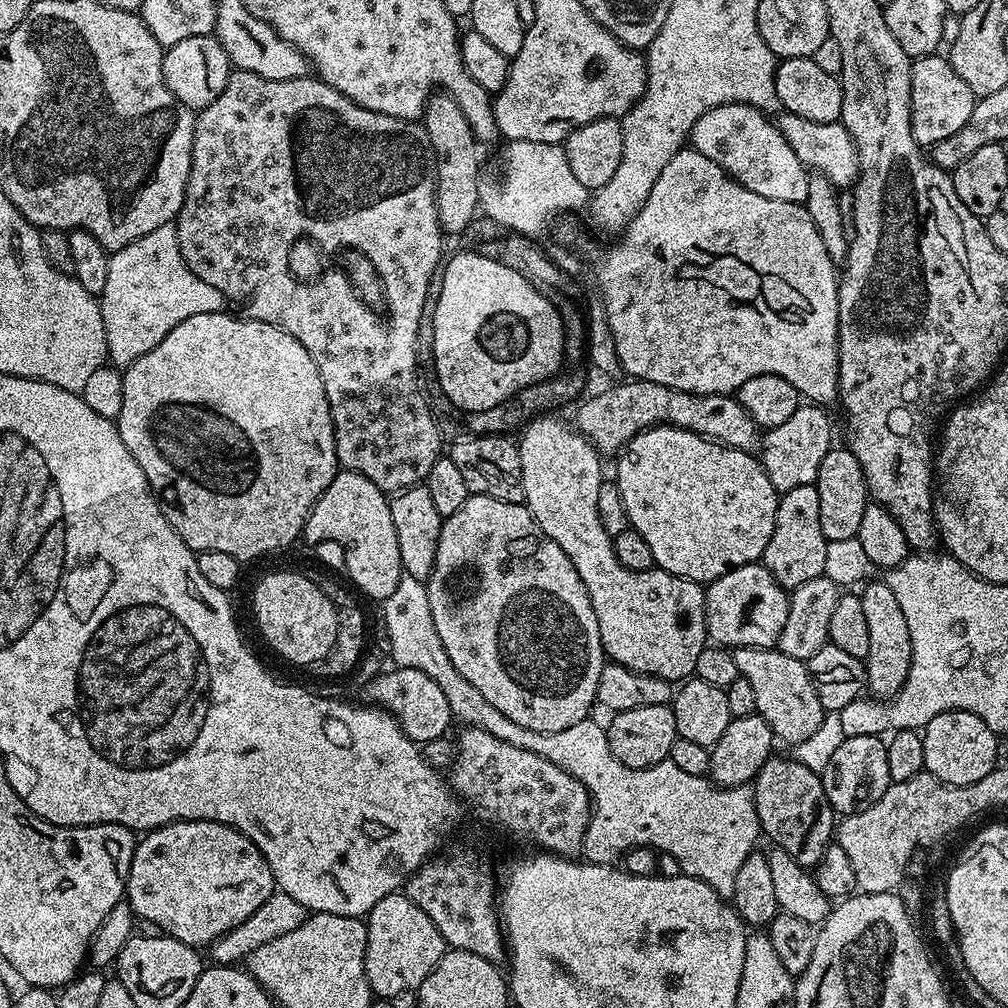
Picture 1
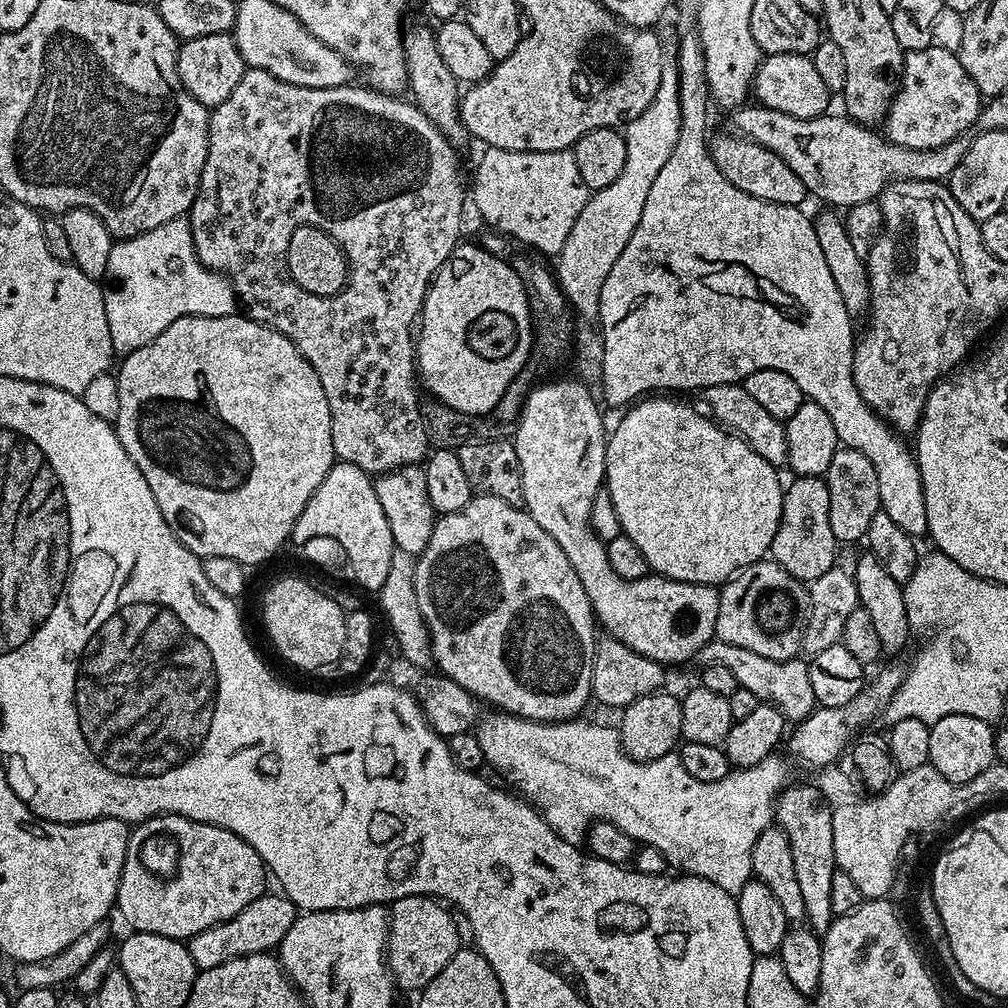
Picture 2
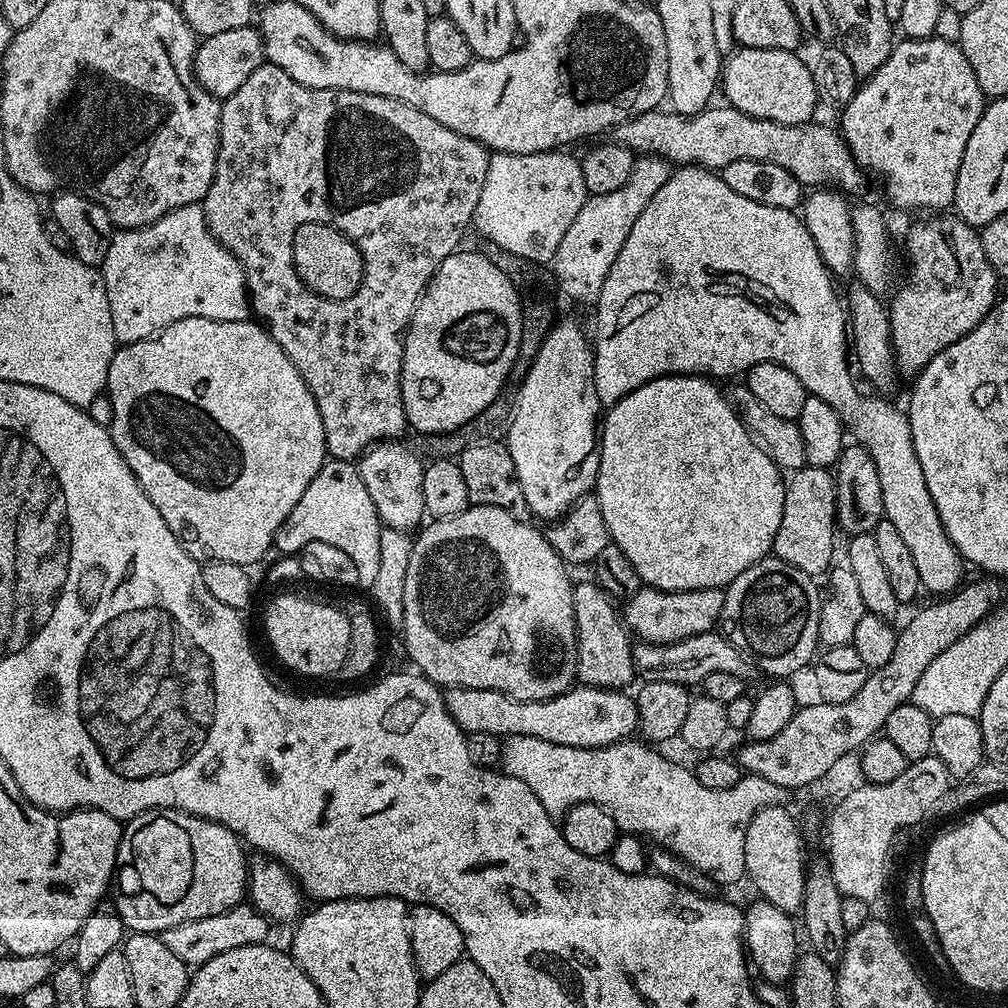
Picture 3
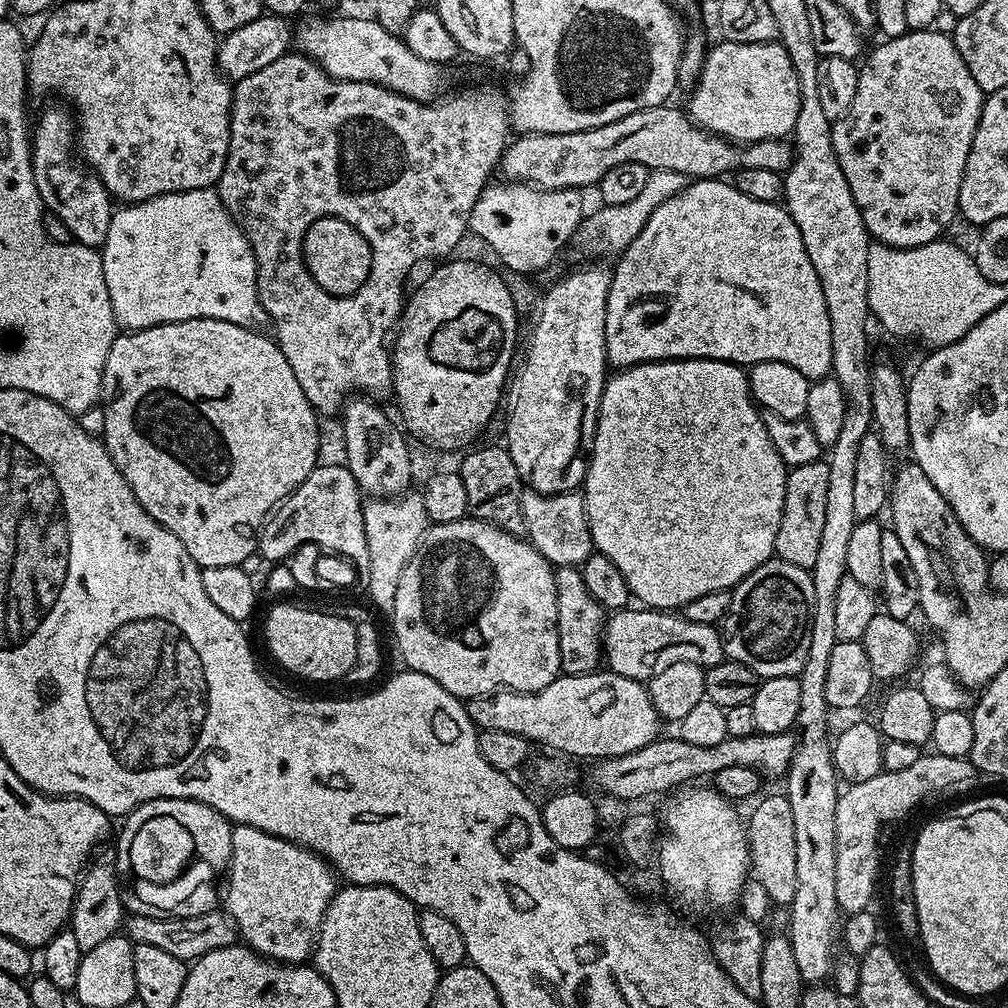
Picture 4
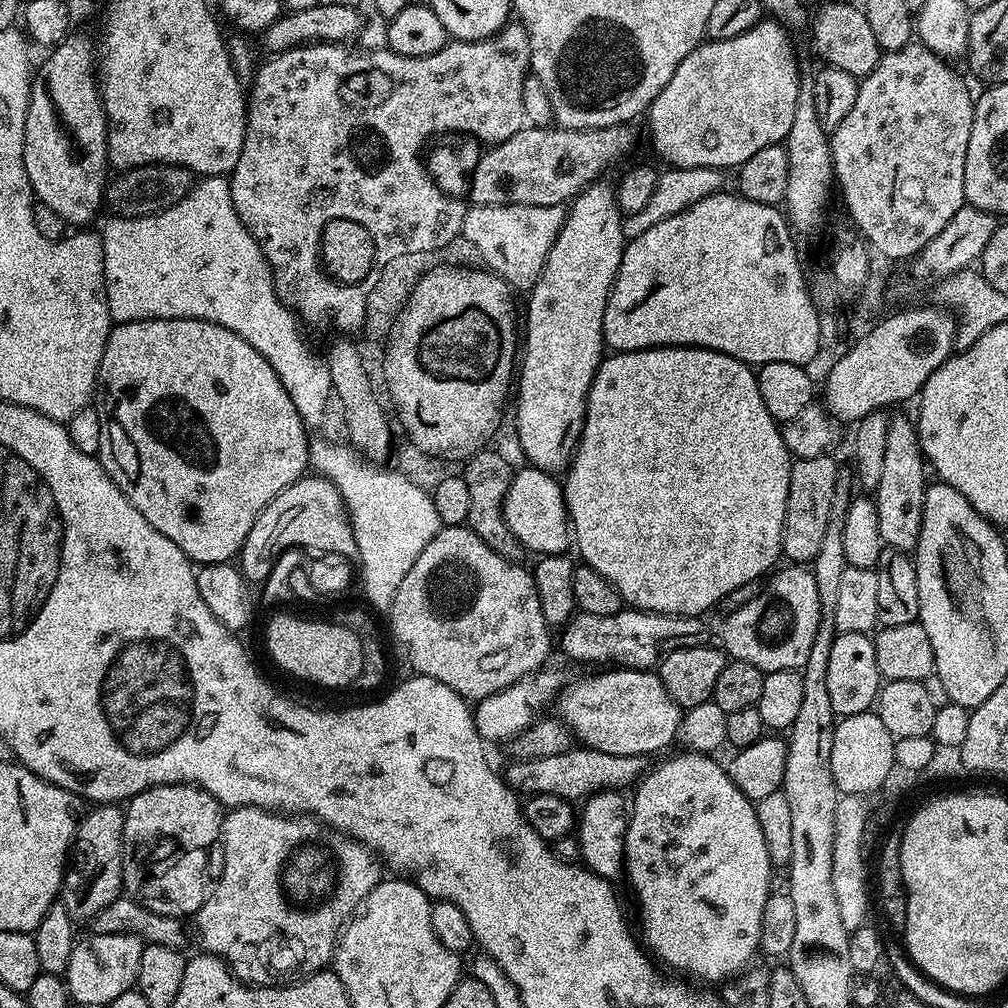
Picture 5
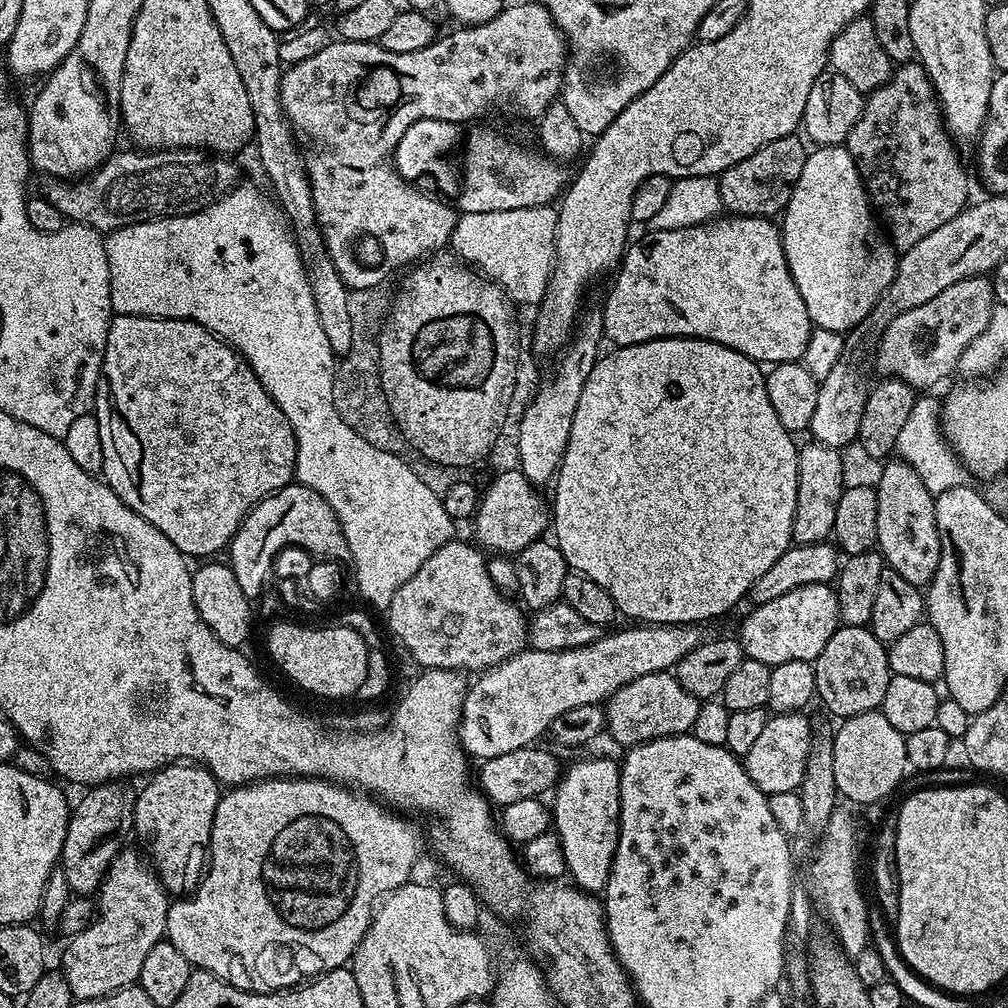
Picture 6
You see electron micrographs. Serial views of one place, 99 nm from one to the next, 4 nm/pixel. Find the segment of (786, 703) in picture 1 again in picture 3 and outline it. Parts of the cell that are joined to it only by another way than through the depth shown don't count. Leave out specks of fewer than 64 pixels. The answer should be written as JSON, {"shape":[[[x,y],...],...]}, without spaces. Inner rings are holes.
{"shape":[[[713,630],[694,634],[685,640],[679,640],[673,644],[646,644],[637,643],[631,649],[632,662],[636,665],[637,673],[653,680],[665,680],[685,686],[699,685],[706,678],[706,674],[714,674],[718,671],[725,674],[738,674],[746,682],[751,681],[753,665],[749,657],[739,652],[728,637],[719,631]],[[749,664],[749,665],[748,665]]]}

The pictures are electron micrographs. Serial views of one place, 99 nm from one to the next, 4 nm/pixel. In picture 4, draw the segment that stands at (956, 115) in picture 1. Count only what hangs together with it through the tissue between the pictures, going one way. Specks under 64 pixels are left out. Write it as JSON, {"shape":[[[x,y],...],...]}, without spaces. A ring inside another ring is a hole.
{"shape":[[[932,28],[909,30],[900,36],[881,39],[880,45],[863,57],[859,65],[858,91],[854,94],[854,102],[850,102],[850,110],[838,117],[832,126],[834,154],[838,158],[838,166],[842,166],[842,174],[846,174],[846,182],[850,186],[850,194],[854,194],[854,202],[862,214],[862,222],[866,226],[869,237],[877,244],[894,246],[895,248],[917,248],[941,239],[944,232],[958,216],[958,190],[962,186],[962,174],[966,170],[966,158],[970,154],[970,146],[974,142],[974,130],[978,126],[980,111],[984,105],[985,93],[974,82],[970,70],[966,70],[966,62],[962,62],[962,54],[954,46],[951,35],[947,31],[936,32]]]}

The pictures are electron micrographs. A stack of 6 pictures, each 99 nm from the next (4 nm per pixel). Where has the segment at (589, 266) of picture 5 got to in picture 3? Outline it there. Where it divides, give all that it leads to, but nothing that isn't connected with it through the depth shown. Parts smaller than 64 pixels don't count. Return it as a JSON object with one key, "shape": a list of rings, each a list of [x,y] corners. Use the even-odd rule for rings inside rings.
{"shape":[[[557,319],[546,334],[538,354],[532,360],[530,374],[515,393],[516,413],[508,428],[506,443],[510,458],[514,458],[514,470],[526,494],[533,517],[541,516],[544,522],[558,520],[566,515],[584,496],[596,487],[596,475],[600,465],[600,427],[602,405],[594,386],[593,345],[584,337],[576,320]]]}

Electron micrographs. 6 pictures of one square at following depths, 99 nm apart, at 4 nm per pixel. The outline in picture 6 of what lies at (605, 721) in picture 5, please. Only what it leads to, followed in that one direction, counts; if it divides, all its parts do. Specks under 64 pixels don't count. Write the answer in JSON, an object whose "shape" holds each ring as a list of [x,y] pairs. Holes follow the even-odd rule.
{"shape":[[[671,671],[642,674],[642,678],[626,682],[626,686],[622,686],[613,696],[608,697],[606,732],[618,743],[624,744],[623,746],[645,744],[667,736],[683,736],[691,733],[701,703],[697,696],[682,690]]]}

